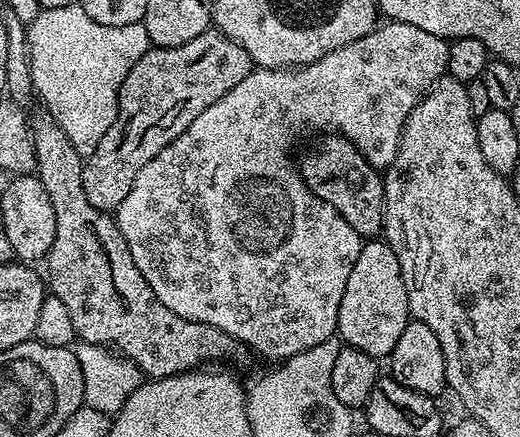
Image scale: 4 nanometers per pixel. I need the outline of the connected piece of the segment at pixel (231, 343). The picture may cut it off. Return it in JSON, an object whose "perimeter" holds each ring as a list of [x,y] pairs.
{"perimeter":[[[43,112],[36,118],[34,115],[29,125],[35,149],[34,173],[41,184],[45,184],[45,193],[53,203],[53,216],[57,216],[57,236],[53,236],[53,248],[45,259],[46,277],[49,279],[50,293],[61,300],[61,304],[65,304],[69,317],[73,320],[76,339],[79,342],[106,346],[126,356],[151,380],[171,378],[175,374],[185,374],[208,364],[219,364],[222,363],[219,362],[222,358],[232,358],[235,362],[245,361],[249,355],[248,347],[236,338],[231,338],[229,332],[221,332],[221,328],[213,328],[209,324],[185,320],[185,316],[169,312],[169,308],[157,300],[153,288],[149,288],[145,276],[141,276],[141,268],[133,264],[133,252],[129,252],[129,244],[125,244],[125,236],[121,236],[114,217],[108,211],[98,210],[89,204],[83,179],[84,155],[77,152],[73,140],[69,140],[69,136],[55,123],[50,113]]]}

